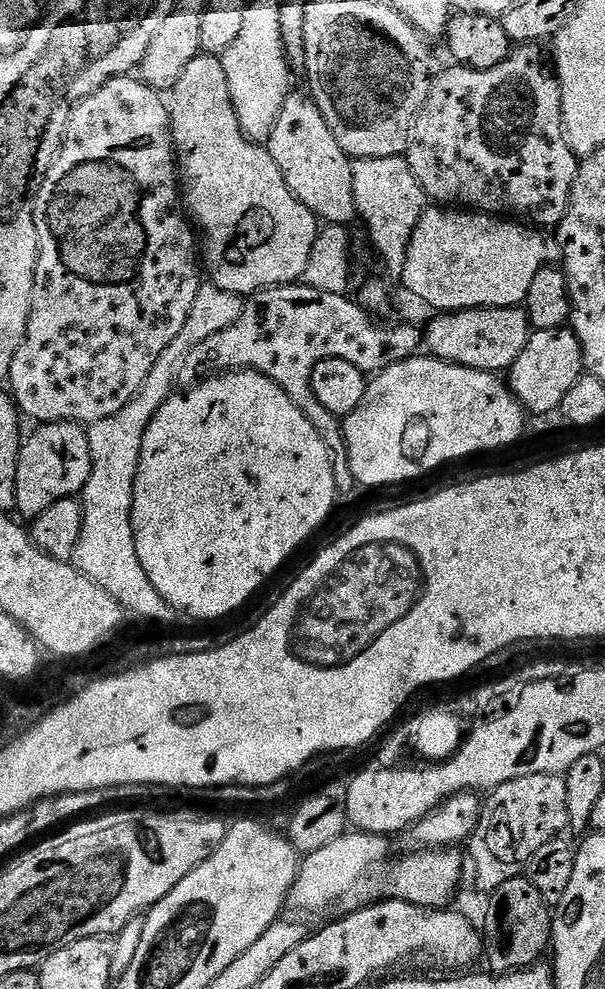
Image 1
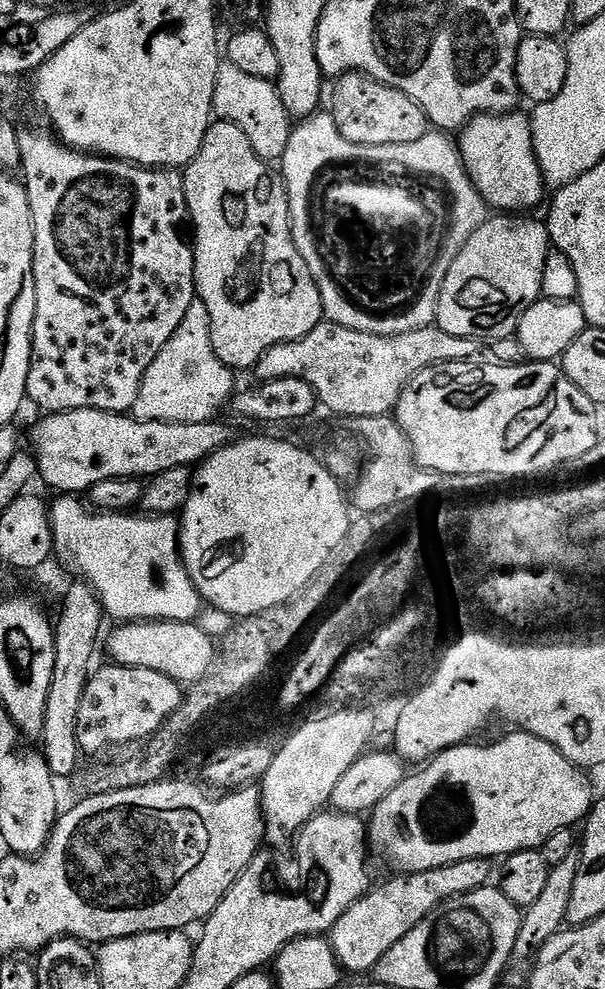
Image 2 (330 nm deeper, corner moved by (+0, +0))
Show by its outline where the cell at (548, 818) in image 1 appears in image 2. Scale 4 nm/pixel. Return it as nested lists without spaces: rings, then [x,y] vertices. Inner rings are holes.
[[[463,860],[425,872],[396,874],[393,880],[369,888],[367,894],[358,898],[358,902],[354,902],[354,906],[350,906],[332,927],[330,943],[341,969],[345,973],[371,973],[382,954],[386,954],[394,942],[402,942],[402,938],[406,938],[406,934],[410,934],[410,930],[414,930],[414,926],[418,926],[418,922],[439,904],[485,887],[489,883],[488,867],[487,860]]]

